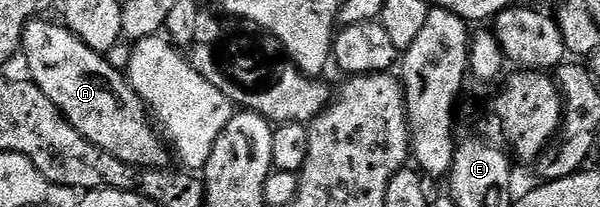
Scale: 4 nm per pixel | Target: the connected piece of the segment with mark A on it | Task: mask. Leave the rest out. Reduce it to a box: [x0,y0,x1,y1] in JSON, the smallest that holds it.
[21,20,171,169]

